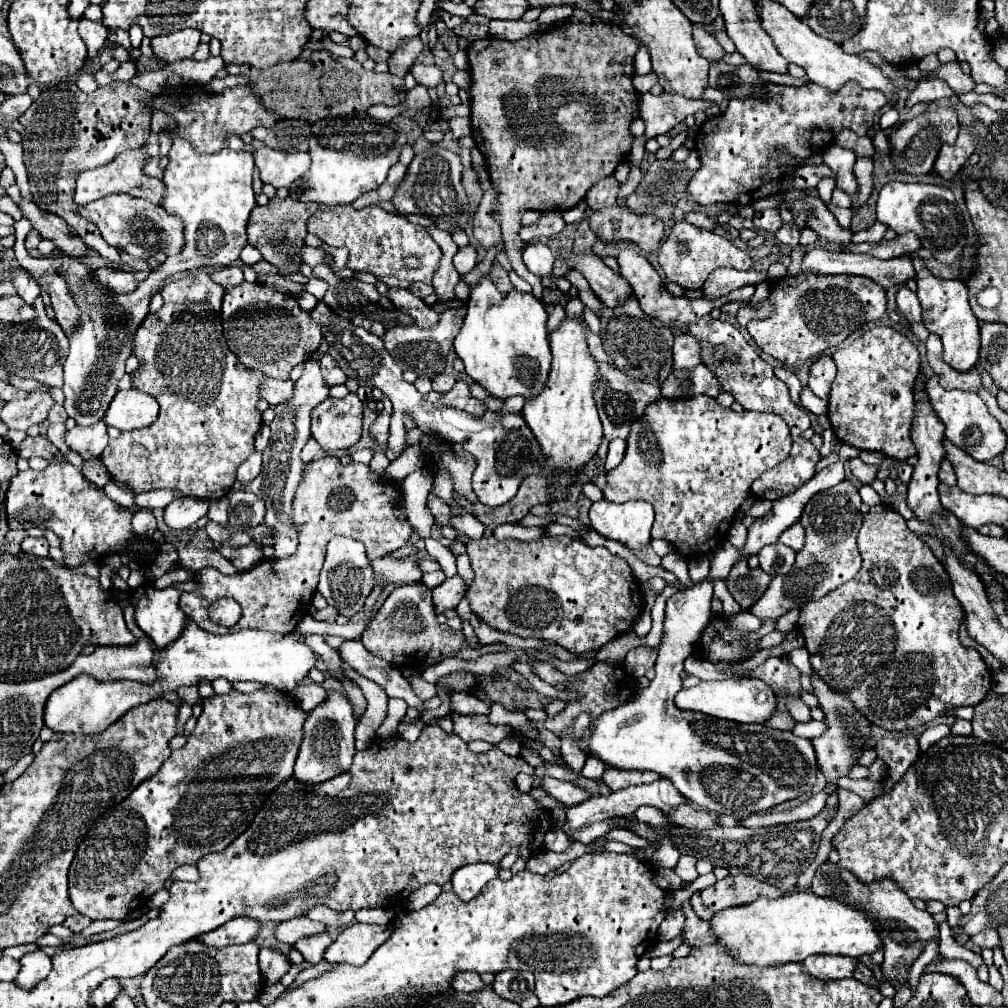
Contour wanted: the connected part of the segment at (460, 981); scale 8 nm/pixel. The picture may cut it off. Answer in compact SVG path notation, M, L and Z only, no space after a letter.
M458 972L450 984L454 990L462 990L462 992L474 992L484 986L484 982L476 972Z

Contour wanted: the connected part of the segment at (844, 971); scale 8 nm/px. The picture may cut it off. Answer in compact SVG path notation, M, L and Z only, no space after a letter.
M816 954L806 958L804 968L810 972L810 976L818 980L840 980L840 978L850 978L858 966L856 958L848 956L824 956Z

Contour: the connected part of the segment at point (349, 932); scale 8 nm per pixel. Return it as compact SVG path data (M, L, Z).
M352 924L326 948L324 960L330 964L364 964L372 952L390 936L390 926L378 924Z

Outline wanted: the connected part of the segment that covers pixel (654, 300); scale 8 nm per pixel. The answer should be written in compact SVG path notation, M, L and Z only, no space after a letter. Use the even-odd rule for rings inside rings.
M622 248L620 250L620 254L618 254L618 264L620 264L620 274L630 282L630 286L632 286L632 290L634 290L634 296L640 300L640 308L648 314L648 316L652 316L652 318L656 318L656 320L660 320L666 328L670 328L672 330L672 326L674 324L692 324L692 322L698 322L702 316L706 316L706 314L710 314L712 312L712 308L714 306L722 306L722 304L726 304L726 302L748 302L752 296L754 296L754 286L742 286L740 290L736 290L736 292L732 292L732 294L728 294L728 296L724 296L724 298L720 298L720 300L706 300L706 298L698 298L698 300L690 300L690 298L686 298L686 296L680 296L680 298L676 298L676 296L672 296L666 288L664 288L664 282L662 282L662 278L660 278L660 274L650 266L650 262L646 260L646 256L644 254L638 254L636 250L632 250L632 248Z

